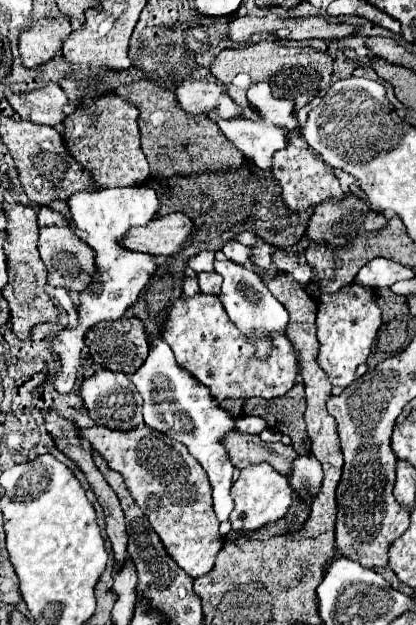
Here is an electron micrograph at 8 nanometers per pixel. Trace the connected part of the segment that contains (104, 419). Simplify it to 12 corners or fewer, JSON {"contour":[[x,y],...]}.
{"contour":[[99,368],[79,396],[113,430],[145,424],[141,394],[123,372]]}

